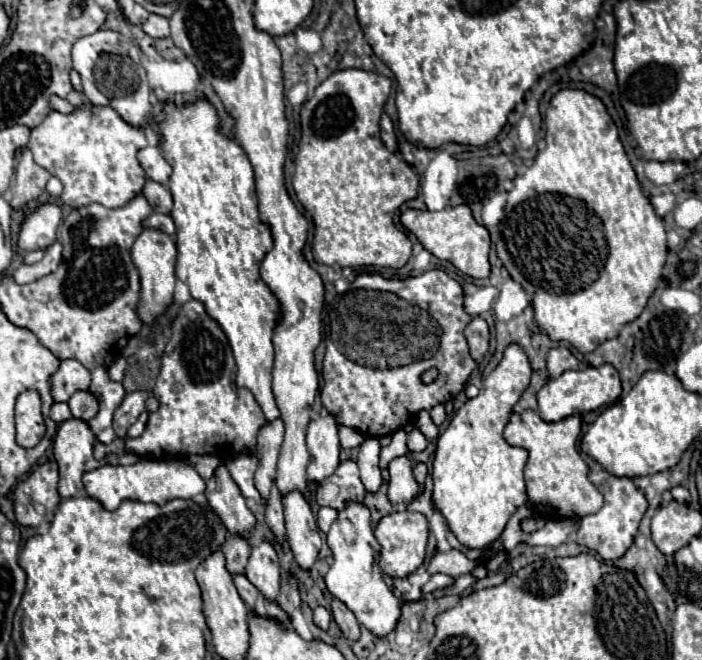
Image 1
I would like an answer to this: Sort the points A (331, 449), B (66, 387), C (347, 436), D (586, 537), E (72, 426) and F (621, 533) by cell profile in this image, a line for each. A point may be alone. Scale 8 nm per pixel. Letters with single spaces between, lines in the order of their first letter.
A
B
C
D F
E

